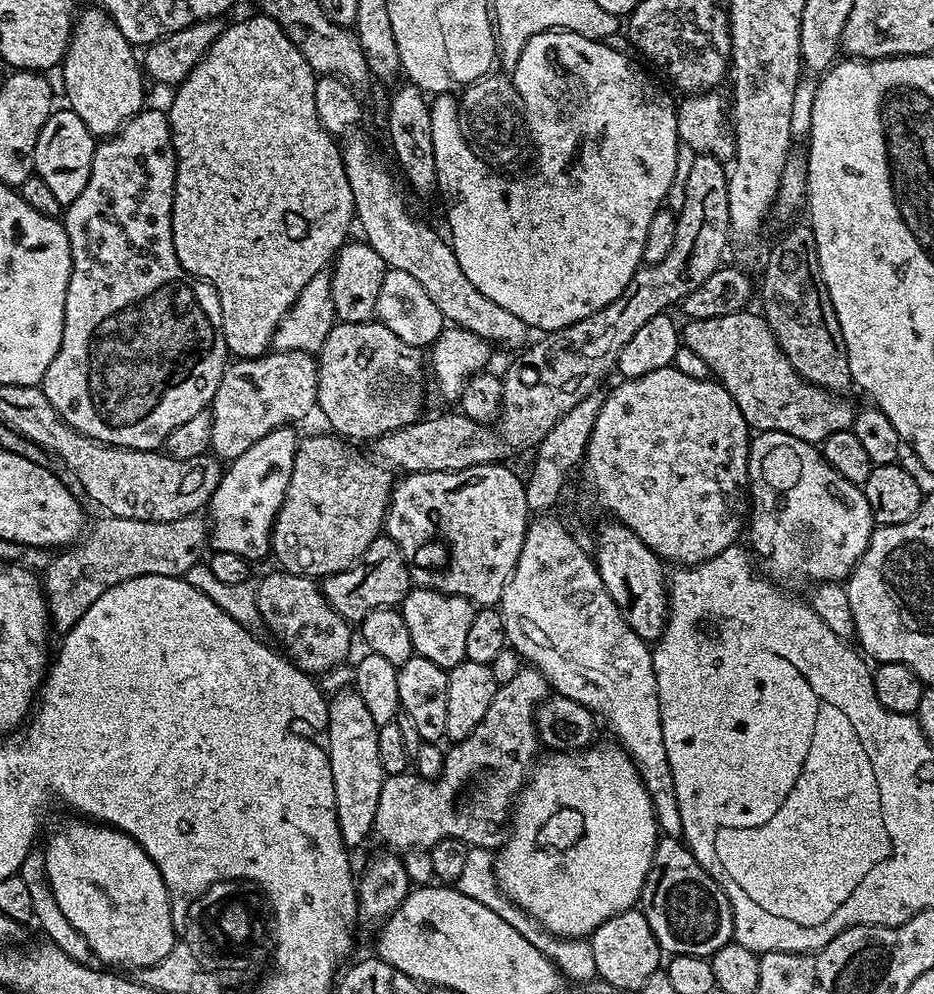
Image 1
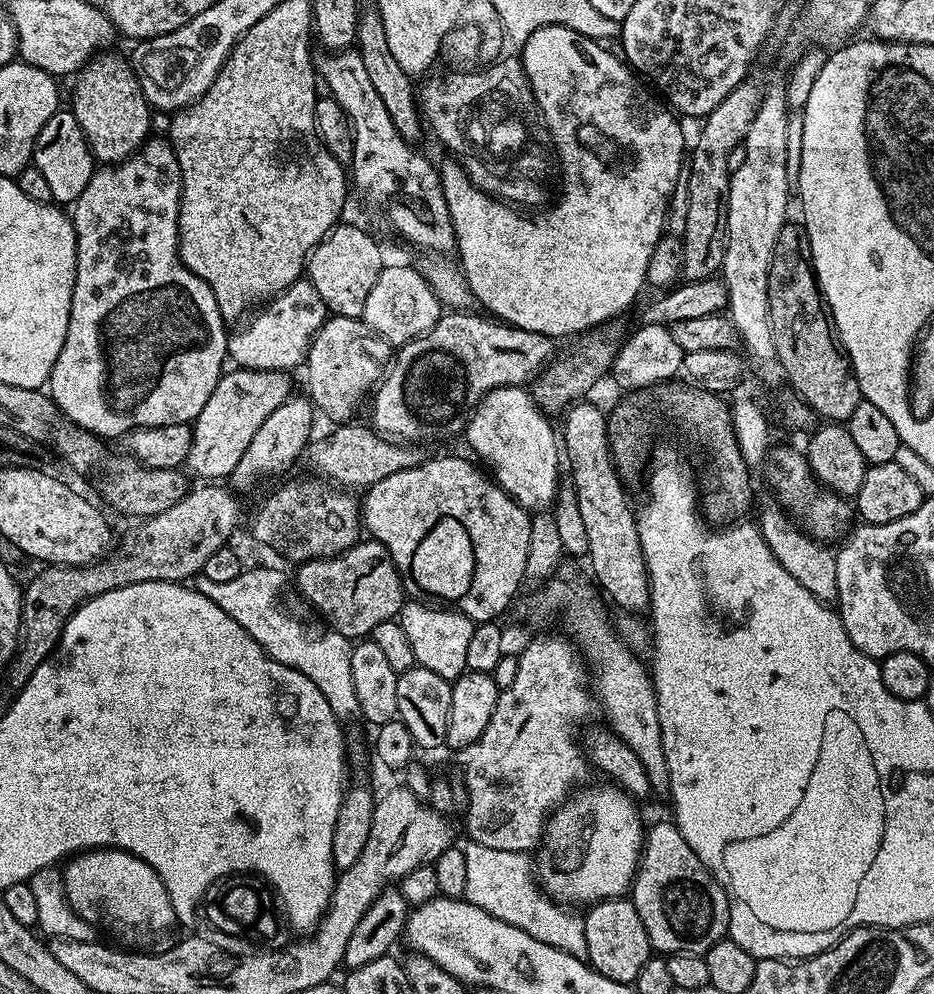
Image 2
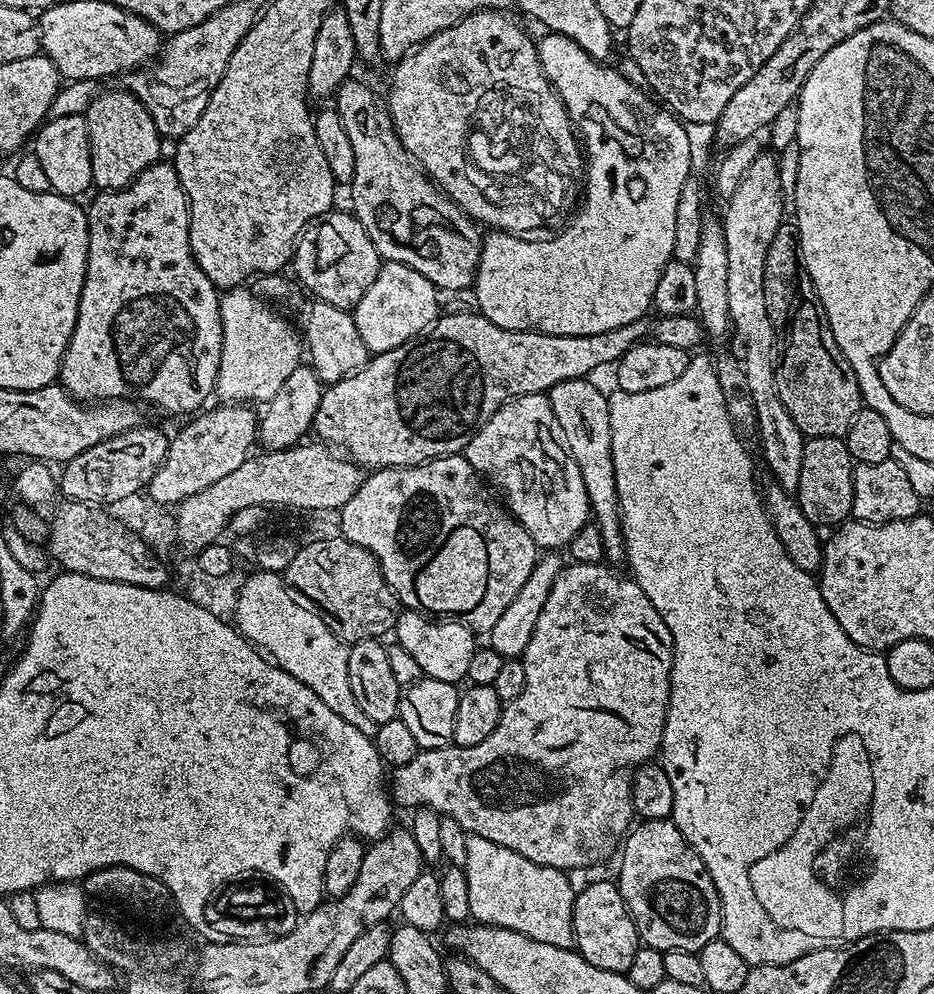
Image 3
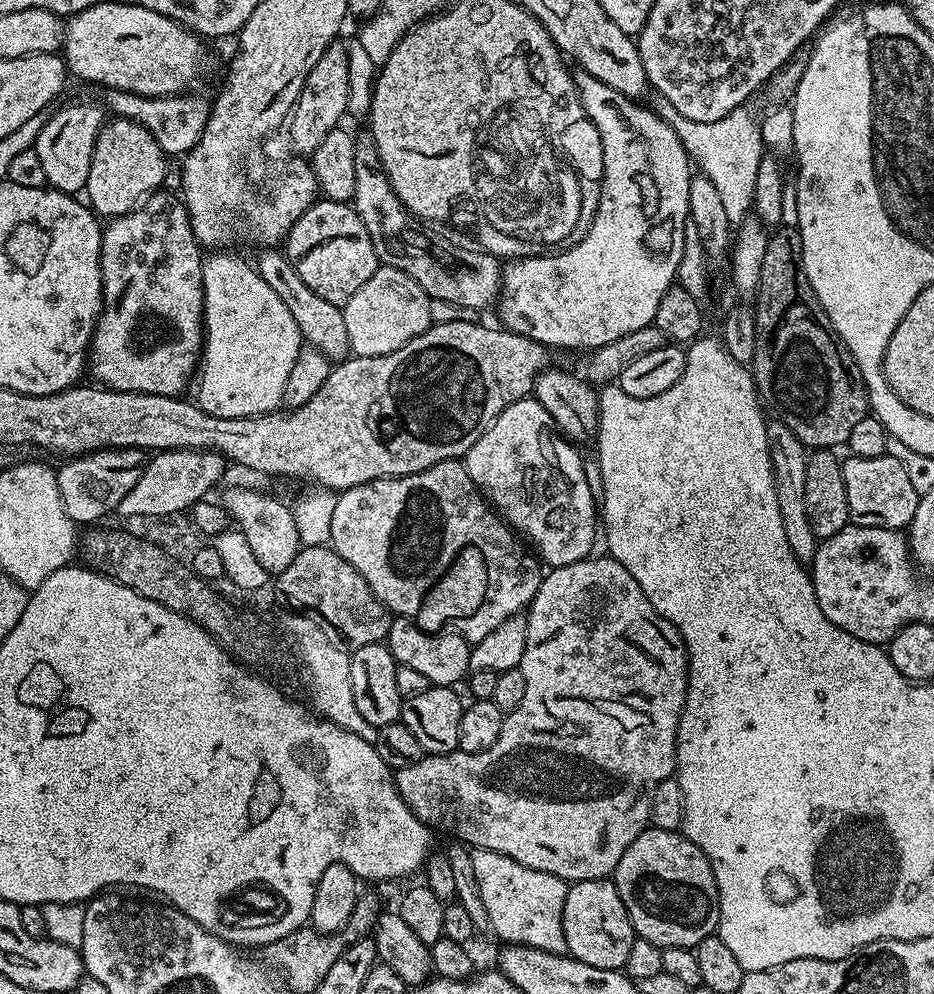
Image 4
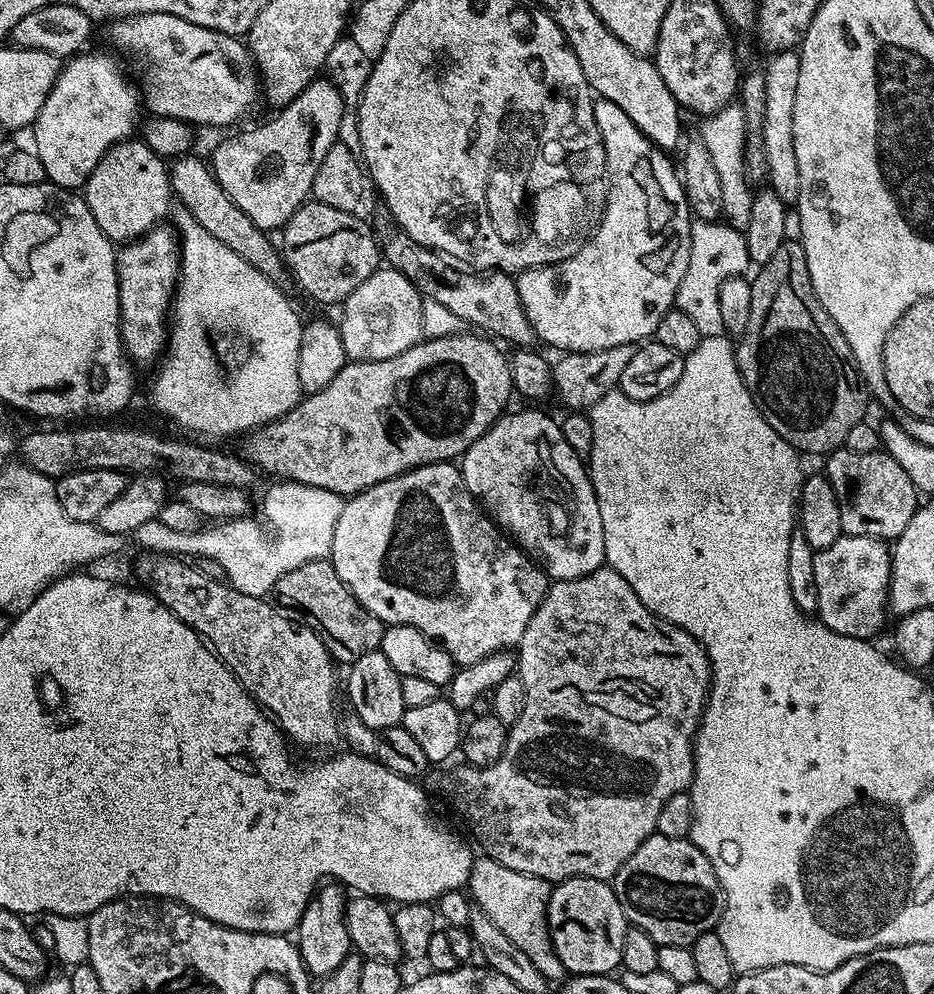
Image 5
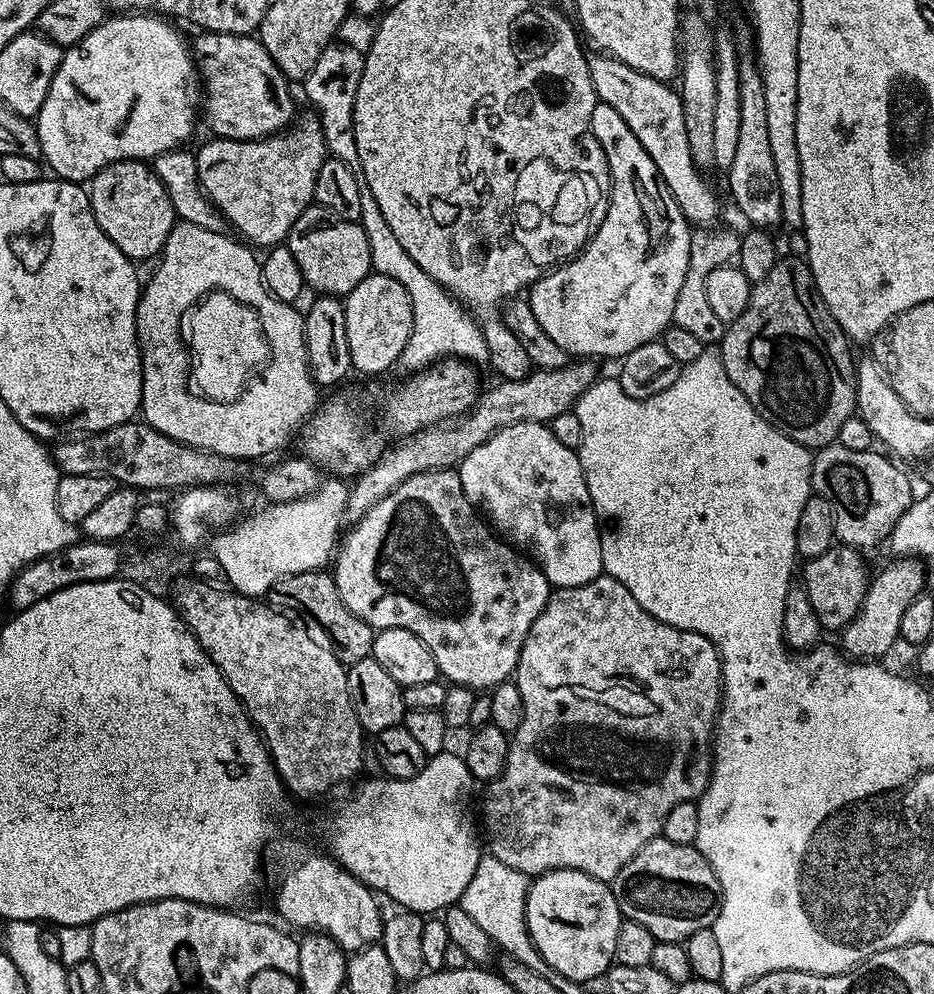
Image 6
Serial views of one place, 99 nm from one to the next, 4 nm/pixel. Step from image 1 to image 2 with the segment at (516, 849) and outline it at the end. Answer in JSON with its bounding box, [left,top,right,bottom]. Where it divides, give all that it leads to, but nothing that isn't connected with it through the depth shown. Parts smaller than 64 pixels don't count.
[534,783,646,906]

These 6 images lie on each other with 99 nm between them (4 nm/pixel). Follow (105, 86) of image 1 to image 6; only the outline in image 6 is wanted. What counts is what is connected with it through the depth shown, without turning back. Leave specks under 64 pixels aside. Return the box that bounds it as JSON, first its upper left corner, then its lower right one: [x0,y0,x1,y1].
[90,160,178,262]

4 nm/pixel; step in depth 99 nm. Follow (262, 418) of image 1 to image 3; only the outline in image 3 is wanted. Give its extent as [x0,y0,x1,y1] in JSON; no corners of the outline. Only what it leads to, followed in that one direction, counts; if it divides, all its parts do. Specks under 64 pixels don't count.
[146,402,258,506]

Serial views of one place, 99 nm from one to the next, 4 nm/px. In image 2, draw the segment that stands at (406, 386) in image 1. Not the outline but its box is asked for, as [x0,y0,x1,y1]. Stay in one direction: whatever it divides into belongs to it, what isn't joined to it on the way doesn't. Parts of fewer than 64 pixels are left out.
[306,315,393,422]

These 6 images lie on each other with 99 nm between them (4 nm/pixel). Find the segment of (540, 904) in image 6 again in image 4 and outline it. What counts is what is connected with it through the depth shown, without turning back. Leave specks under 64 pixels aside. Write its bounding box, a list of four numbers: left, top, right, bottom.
[562,879,634,969]

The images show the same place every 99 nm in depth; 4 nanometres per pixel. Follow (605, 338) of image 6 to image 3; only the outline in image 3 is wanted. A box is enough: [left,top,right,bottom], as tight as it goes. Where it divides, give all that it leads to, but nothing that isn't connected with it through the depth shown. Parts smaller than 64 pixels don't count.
[474,32,694,336]

